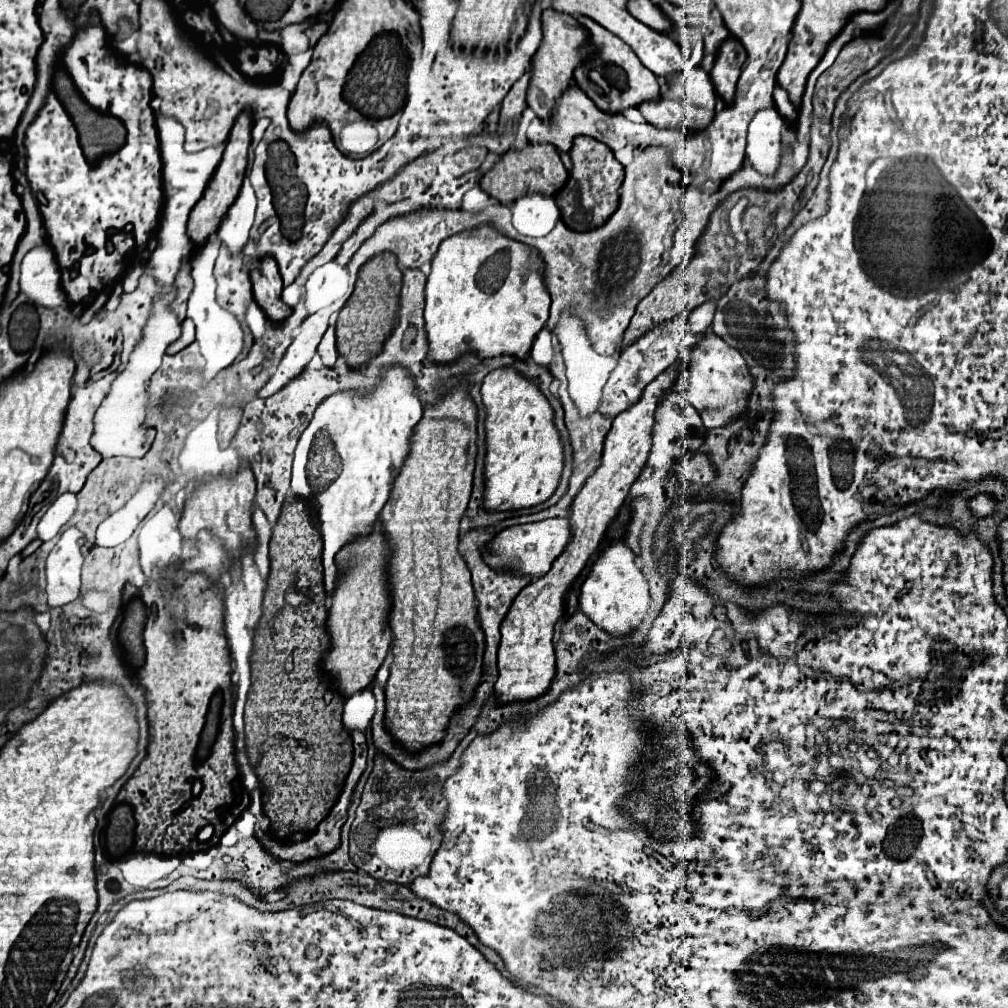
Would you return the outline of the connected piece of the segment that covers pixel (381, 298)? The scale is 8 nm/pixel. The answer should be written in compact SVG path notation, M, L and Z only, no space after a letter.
M385 251L381 255L375 255L359 269L355 291L337 317L337 351L345 355L345 363L351 363L353 367L363 365L365 361L369 361L369 353L377 353L377 349L381 349L381 341L385 341L385 337L389 337L389 329L393 329L399 291L401 291L401 269L397 267L397 257L393 253Z

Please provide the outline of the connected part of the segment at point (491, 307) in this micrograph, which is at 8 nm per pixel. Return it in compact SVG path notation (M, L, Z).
M493 223L441 241L425 285L429 359L449 363L463 351L477 351L481 357L513 353L523 359L549 317L551 299L541 267L545 263L533 247L503 235Z

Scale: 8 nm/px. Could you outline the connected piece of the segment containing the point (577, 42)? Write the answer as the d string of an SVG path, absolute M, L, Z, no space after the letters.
M547 9L541 13L541 31L543 31L541 45L531 59L533 75L531 75L529 89L527 89L527 105L535 111L537 117L547 117L551 113L555 97L559 97L565 85L569 85L573 77L573 69L583 61L581 57L589 51L587 49L589 43L585 43L589 35L585 33L583 25L577 19L573 19L567 13L555 11L555 9Z

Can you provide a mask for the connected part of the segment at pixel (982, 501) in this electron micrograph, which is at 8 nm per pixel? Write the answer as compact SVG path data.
M979 493L979 495L971 497L971 499L967 499L969 511L971 511L971 515L975 519L985 519L985 517L993 515L995 509L997 509L997 503L999 501L993 495L989 495L989 493Z

